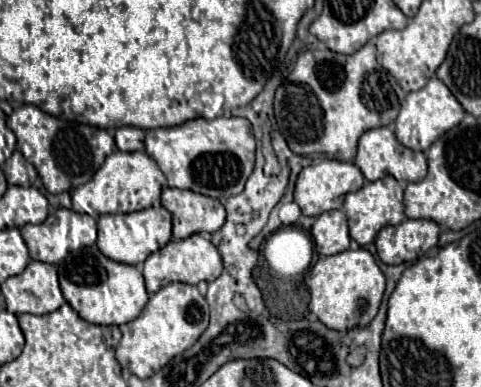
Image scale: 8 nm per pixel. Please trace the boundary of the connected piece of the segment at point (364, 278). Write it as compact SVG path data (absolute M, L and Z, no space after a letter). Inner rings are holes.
M365 248L345 250L333 256L319 258L313 268L305 274L305 284L309 288L311 300L309 310L331 330L347 332L353 328L369 326L377 316L383 292L385 292L385 276L379 270L375 258Z

